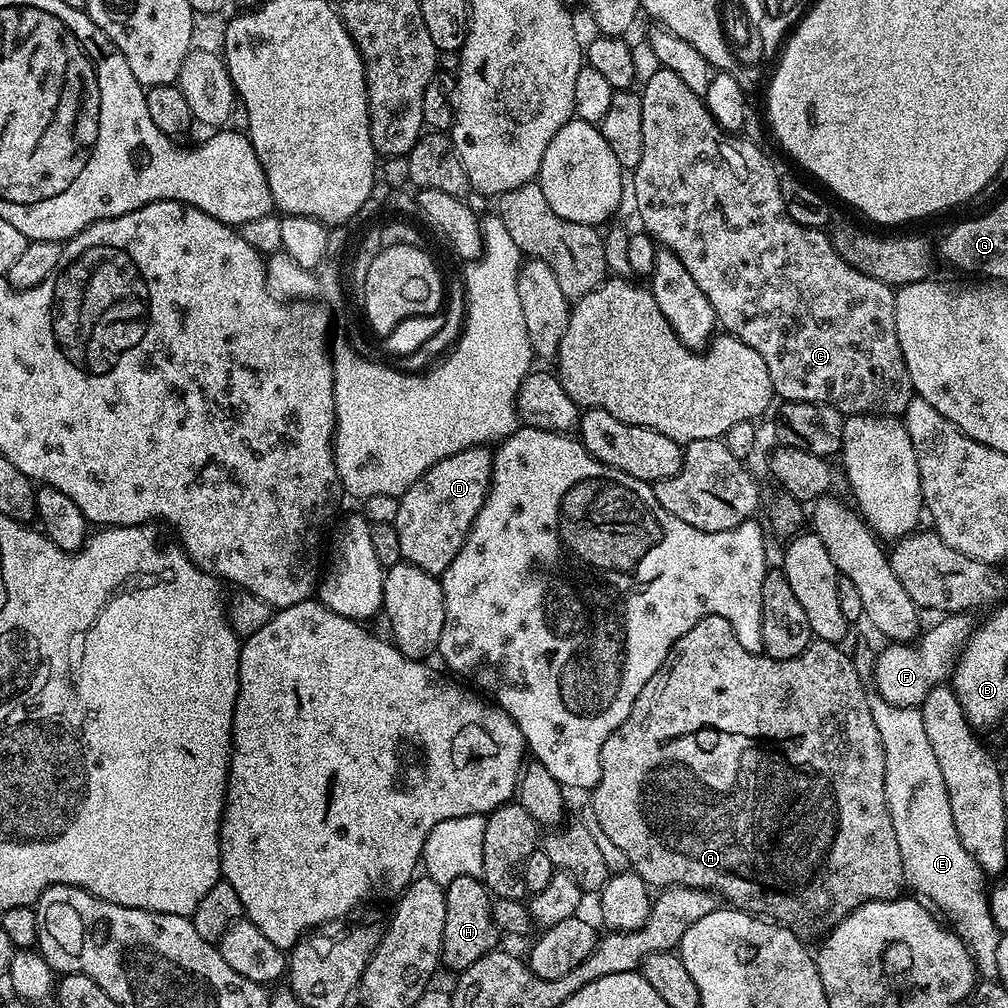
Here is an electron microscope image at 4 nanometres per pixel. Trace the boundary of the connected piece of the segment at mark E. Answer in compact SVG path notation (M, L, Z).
M865 687L864 693L886 754L887 806L902 854L905 885L913 893L929 897L950 920L949 925L972 955L977 975L983 980L997 980L995 957L1002 933L989 906L985 874L958 836L945 778L933 746L927 741L922 714L917 708L896 707L886 702L873 687Z

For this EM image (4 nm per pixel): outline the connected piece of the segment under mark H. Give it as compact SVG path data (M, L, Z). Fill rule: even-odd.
M474 877L455 878L454 881L444 885L444 897L446 898L446 927L442 929L442 948L440 950L440 962L452 974L459 974L469 968L478 958L482 958L487 952L497 951L496 944L502 939L502 933L496 927L492 917L492 901L483 879Z

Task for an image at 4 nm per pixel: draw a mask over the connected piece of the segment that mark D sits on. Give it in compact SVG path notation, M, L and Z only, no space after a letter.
M484 446L467 448L430 466L400 497L395 525L403 559L434 577L444 573L462 550L491 484L492 452Z

